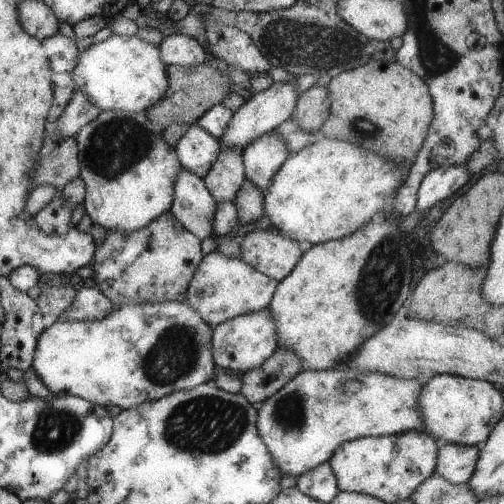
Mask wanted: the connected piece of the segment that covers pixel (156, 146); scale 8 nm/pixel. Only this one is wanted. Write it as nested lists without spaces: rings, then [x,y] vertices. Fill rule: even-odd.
[[[102,110],[94,120],[82,127],[74,136],[78,146],[79,177],[85,184],[85,213],[93,223],[108,230],[132,232],[144,228],[158,216],[171,210],[174,181],[183,169],[174,146],[170,146],[162,136],[162,126],[154,124],[147,112],[124,112],[122,110]]]

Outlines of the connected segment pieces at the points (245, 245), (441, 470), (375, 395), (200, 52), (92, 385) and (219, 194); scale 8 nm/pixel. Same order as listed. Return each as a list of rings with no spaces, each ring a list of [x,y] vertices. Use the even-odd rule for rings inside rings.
[[[267,229],[243,237],[240,259],[280,282],[294,270],[302,254],[298,241]]]
[[[446,444],[438,449],[435,472],[453,485],[468,482],[479,456],[480,450],[476,446]]]
[[[350,368],[303,370],[257,406],[257,432],[282,475],[297,478],[302,472],[331,460],[334,450],[346,441],[423,431],[422,412],[418,408],[418,396],[422,388],[424,384],[419,379],[399,379],[379,372],[356,372]]]
[[[175,32],[163,37],[158,46],[162,62],[166,65],[194,67],[207,62],[205,44],[199,44],[194,37],[187,34]]]
[[[187,301],[184,302],[162,302],[162,304],[120,304],[114,306],[110,314],[106,315],[104,320],[95,321],[74,321],[74,320],[61,320],[53,319],[52,323],[40,336],[36,342],[34,350],[34,358],[32,358],[32,366],[34,372],[42,380],[42,383],[54,395],[70,395],[78,398],[83,398],[88,402],[93,402],[105,408],[112,408],[112,406],[120,406],[121,410],[134,408],[138,404],[148,401],[154,401],[168,396],[174,391],[190,390],[195,386],[207,383],[212,376],[214,376],[215,362],[213,361],[211,340],[212,340],[213,327],[211,327],[202,317],[197,310],[194,310]]]
[[[238,148],[220,150],[210,172],[203,178],[217,203],[234,202],[236,193],[247,179],[242,153]]]

